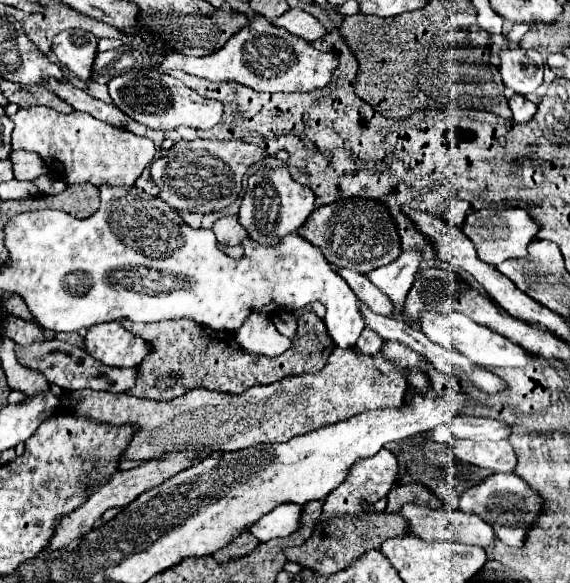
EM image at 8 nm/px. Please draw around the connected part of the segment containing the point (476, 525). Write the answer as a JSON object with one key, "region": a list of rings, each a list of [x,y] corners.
{"region":[[[407,503],[401,515],[411,523],[415,537],[425,541],[451,541],[475,547],[493,547],[495,531],[483,523],[477,515],[467,515],[463,511],[449,513],[443,507],[439,511],[427,511],[427,507],[415,507]]]}

